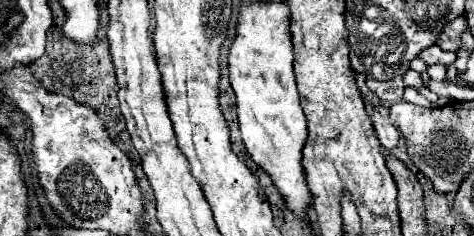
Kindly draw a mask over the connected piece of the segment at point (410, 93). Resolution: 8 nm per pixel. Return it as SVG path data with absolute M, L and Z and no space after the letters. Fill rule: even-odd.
M407 87L407 89L405 89L405 99L409 99L409 101L415 103L415 105L427 107L427 109L431 109L431 107L435 109L435 107L437 107L437 103L431 103L429 99L425 99L425 97L415 89L415 87Z

